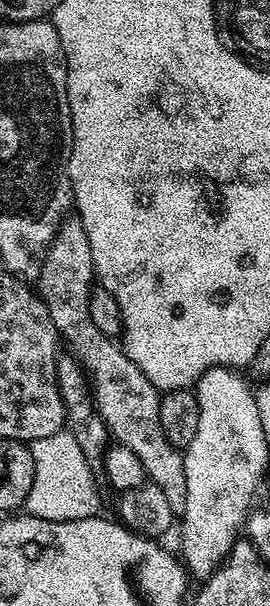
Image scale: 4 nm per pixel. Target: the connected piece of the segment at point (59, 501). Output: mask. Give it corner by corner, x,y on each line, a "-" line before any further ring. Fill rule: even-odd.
64,430
49,438
30,441
29,447
35,460
33,486
25,505
30,515
46,520
80,520
100,511
96,477
70,431

